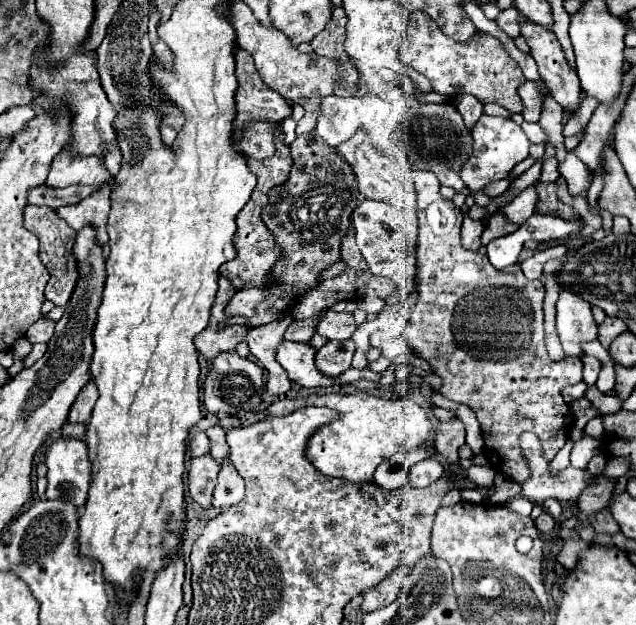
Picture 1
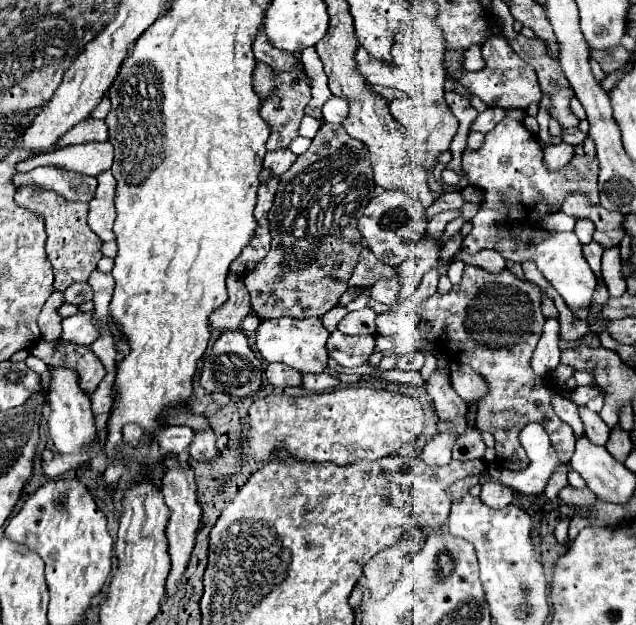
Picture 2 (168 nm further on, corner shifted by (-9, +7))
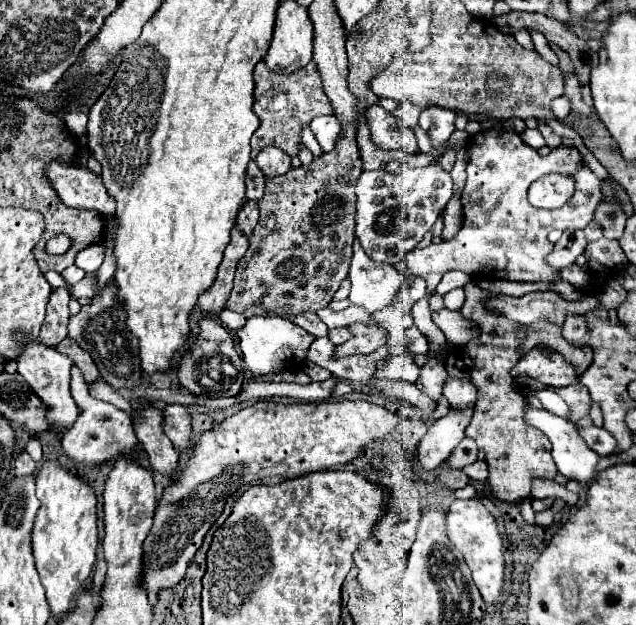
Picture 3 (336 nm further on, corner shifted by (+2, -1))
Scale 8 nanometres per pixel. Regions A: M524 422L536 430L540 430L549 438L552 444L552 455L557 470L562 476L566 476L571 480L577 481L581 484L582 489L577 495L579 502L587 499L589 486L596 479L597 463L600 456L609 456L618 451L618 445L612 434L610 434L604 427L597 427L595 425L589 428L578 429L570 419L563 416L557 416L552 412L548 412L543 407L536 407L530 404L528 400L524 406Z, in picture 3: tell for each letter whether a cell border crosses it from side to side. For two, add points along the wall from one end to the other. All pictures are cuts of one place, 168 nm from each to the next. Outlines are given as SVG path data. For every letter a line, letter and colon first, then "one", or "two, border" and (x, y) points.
A: two, border (578, 429), (578, 434), (599, 456)

